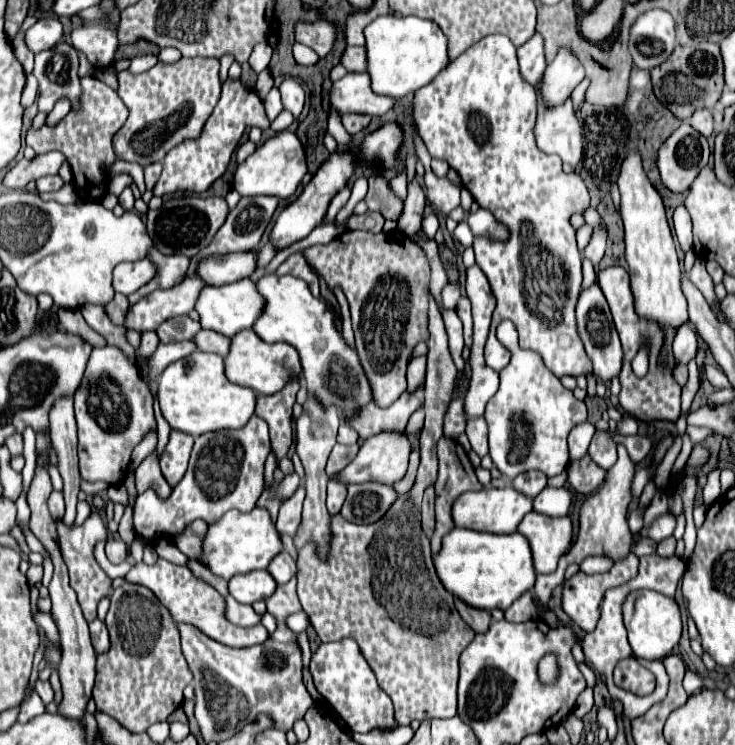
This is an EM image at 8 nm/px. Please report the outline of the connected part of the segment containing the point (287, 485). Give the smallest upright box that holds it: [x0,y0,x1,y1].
[257,473,299,521]

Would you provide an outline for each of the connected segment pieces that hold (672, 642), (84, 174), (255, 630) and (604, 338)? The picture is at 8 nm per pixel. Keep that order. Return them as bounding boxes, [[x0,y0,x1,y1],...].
[[623,591,681,659],[27,77,129,203],[125,558,269,647],[577,283,623,381]]

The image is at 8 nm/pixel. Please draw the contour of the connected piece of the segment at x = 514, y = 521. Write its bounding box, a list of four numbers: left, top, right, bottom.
[451,487,533,533]

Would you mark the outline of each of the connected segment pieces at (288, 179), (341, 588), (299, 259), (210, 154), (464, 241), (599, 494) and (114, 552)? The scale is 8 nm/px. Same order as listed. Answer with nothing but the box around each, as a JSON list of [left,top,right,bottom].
[[233,131,307,199],[297,295,475,725],[277,253,319,297],[153,79,269,197],[453,221,474,249],[533,445,635,615],[105,539,127,563]]

